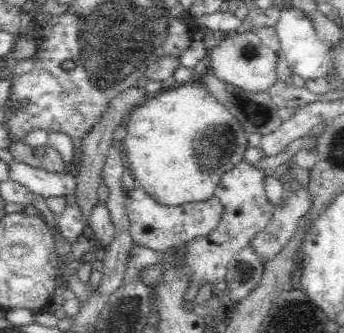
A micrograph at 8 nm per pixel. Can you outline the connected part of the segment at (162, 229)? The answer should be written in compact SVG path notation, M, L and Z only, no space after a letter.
M136 184L130 190L126 190L127 213L130 219L129 231L133 242L145 246L154 251L168 251L169 248L180 250L182 244L192 240L194 236L206 236L210 234L220 220L222 204L214 196L202 202L186 202L178 206L160 204L152 198L145 188Z

